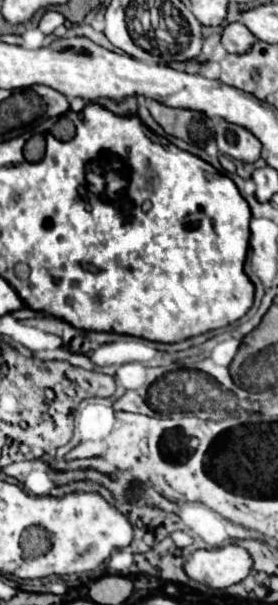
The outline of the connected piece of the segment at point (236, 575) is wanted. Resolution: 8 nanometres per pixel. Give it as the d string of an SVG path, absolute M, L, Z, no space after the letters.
M227 545L221 549L199 549L183 565L189 579L213 589L223 589L243 581L253 567L243 547Z

